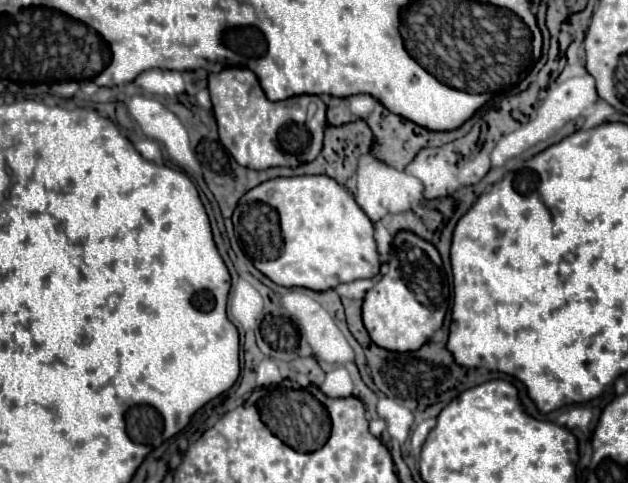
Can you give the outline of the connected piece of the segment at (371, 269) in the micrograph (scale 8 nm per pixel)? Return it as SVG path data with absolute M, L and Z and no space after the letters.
M328 175L276 177L264 181L246 195L242 195L240 203L232 213L232 223L240 239L242 251L252 261L252 265L282 287L306 287L314 291L328 291L340 283L374 277L380 269L372 221L358 207L352 193L346 191L346 187L340 187Z

